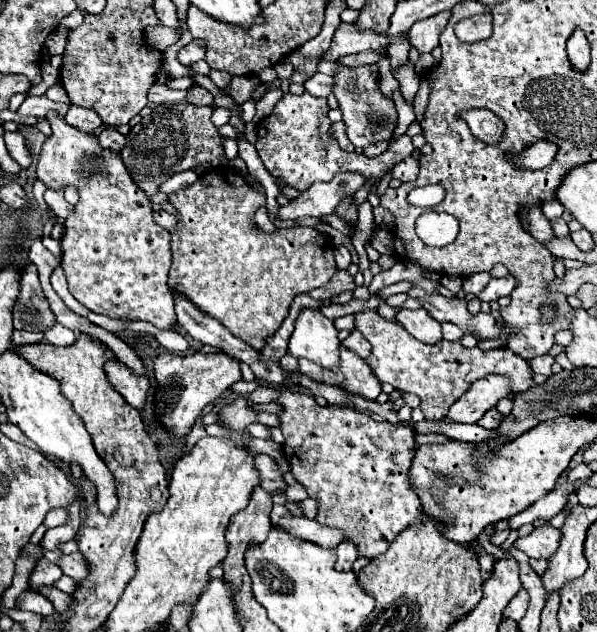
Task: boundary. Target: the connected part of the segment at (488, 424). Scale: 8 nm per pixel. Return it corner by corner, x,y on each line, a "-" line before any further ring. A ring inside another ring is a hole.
491,409
491,411
487,411
487,413
479,419
477,425
485,427
485,429
495,429
495,427
499,425
499,421
501,421
501,413
499,413
497,409

